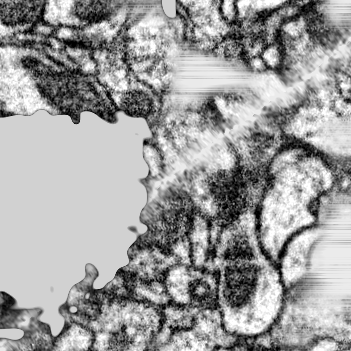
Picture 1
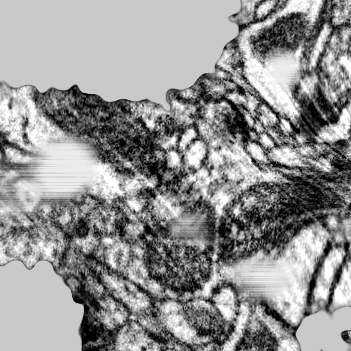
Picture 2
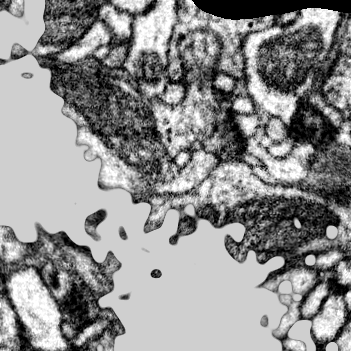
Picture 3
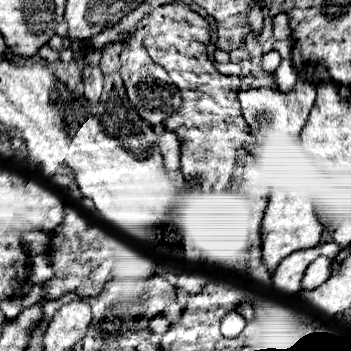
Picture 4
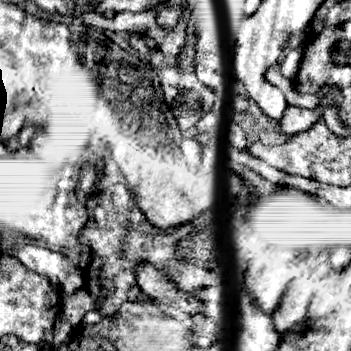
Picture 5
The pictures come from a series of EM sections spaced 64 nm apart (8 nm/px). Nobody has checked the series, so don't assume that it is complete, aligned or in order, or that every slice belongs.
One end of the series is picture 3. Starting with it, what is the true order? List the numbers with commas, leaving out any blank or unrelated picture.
3, 2, 5, 1, 4

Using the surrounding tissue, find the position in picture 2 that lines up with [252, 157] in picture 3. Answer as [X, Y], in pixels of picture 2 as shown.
[247, 142]

